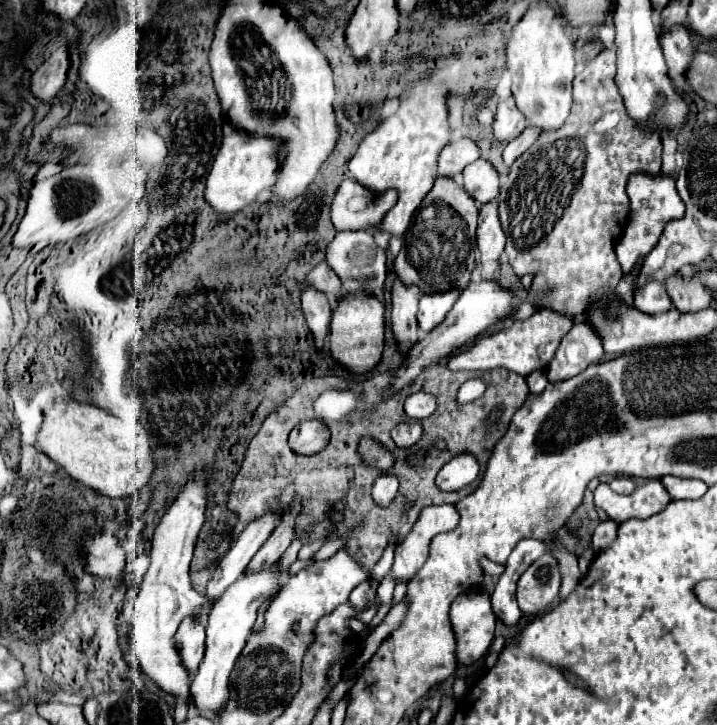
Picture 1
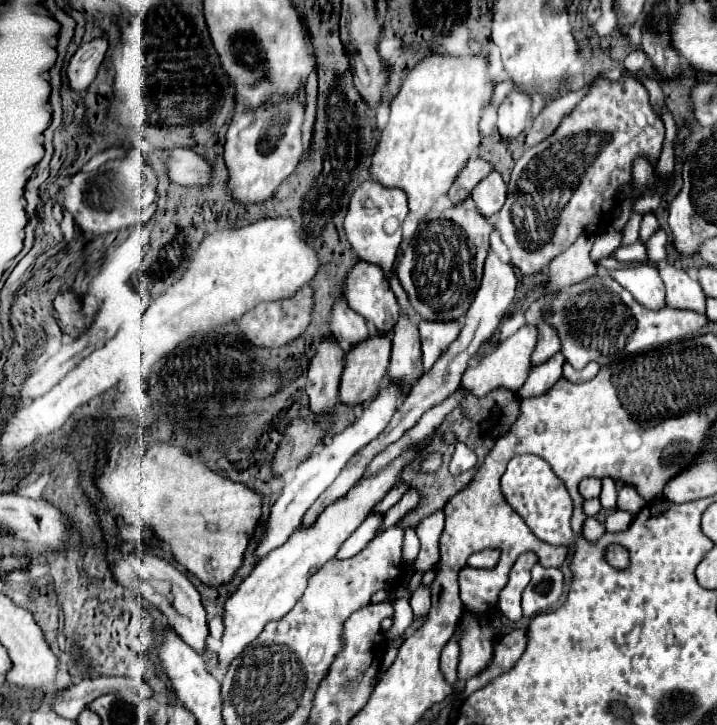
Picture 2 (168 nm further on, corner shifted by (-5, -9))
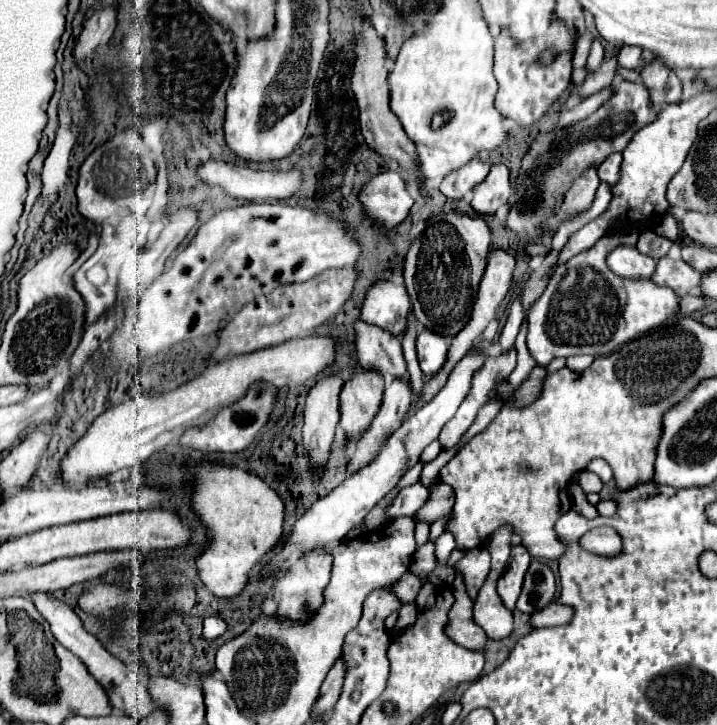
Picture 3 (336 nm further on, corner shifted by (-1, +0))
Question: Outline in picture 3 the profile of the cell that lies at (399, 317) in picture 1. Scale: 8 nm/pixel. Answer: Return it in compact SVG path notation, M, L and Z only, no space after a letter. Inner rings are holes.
M391 378L391 382L385 386L383 406L379 408L379 414L373 418L371 426L355 440L355 448L347 464L349 472L367 466L375 458L377 450L385 444L385 440L401 426L411 400L413 390L409 386L409 380Z

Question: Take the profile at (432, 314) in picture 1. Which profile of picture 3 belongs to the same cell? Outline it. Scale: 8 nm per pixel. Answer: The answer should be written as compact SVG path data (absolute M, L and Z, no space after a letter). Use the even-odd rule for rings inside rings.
M421 330L417 336L417 358L425 376L433 376L445 362L449 338L443 334L435 334L433 330Z

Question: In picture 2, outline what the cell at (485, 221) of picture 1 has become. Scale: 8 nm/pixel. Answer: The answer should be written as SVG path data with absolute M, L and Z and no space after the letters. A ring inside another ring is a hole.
M489 251L487 261L485 261L485 275L483 275L481 287L479 287L479 291L477 291L477 295L475 295L475 301L471 303L471 307L469 307L469 311L467 311L467 315L465 315L463 329L461 329L459 337L455 339L455 343L451 343L451 347L441 355L439 363L435 363L435 367L433 367L429 373L425 373L425 375L419 379L419 383L415 383L411 395L407 395L407 399L403 401L403 405L395 411L395 415L391 417L391 423L385 427L385 431L383 431L375 441L371 441L367 447L359 449L359 451L347 461L347 467L343 467L343 471L339 473L339 477L335 479L335 483L331 483L331 485L327 487L327 491L323 491L323 495L319 495L319 499L309 507L309 511L305 513L305 519L303 519L305 525L311 525L327 505L331 505L335 499L343 497L343 495L353 487L353 483L363 477L367 465L371 463L371 459L373 459L377 453L381 453L383 449L387 449L391 443L399 441L405 431L409 431L411 427L417 425L417 421L421 419L421 415L423 415L427 409L431 409L433 405L441 403L447 395L451 395L451 393L461 385L461 375L463 375L463 371L469 367L469 359L471 359L473 355L477 355L479 347L495 333L495 329L497 329L501 317L505 315L505 311L509 309L509 305L511 305L511 301L513 301L513 297L515 297L515 289L517 289L517 275L511 271L511 267L509 267L505 261L501 261L495 253Z

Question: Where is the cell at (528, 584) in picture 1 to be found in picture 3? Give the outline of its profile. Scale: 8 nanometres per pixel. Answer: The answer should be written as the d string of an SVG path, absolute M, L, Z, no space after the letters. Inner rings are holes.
M533 560L523 582L521 596L517 600L517 608L521 612L535 612L545 608L555 596L555 576L551 568L539 560Z

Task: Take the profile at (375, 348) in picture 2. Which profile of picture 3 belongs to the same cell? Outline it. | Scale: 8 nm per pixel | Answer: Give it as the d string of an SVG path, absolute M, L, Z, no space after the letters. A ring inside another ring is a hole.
M357 366L343 384L339 396L339 426L347 438L353 438L371 424L381 406L383 384L383 374L375 374L375 370L361 370L361 366Z

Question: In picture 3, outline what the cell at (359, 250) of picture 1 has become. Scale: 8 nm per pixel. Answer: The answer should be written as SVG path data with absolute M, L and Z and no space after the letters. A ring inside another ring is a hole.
M381 280L367 290L361 306L361 320L399 336L407 326L407 310L409 296L405 286Z

